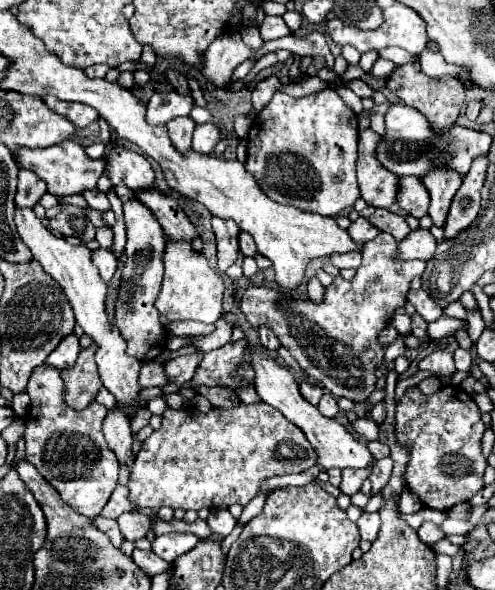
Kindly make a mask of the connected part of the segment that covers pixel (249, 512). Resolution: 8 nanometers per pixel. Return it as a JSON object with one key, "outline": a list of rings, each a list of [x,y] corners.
{"outline":[[[273,490],[260,492],[245,507],[241,516],[236,520],[236,525],[243,527],[249,520],[257,516],[263,509],[266,498]]]}

